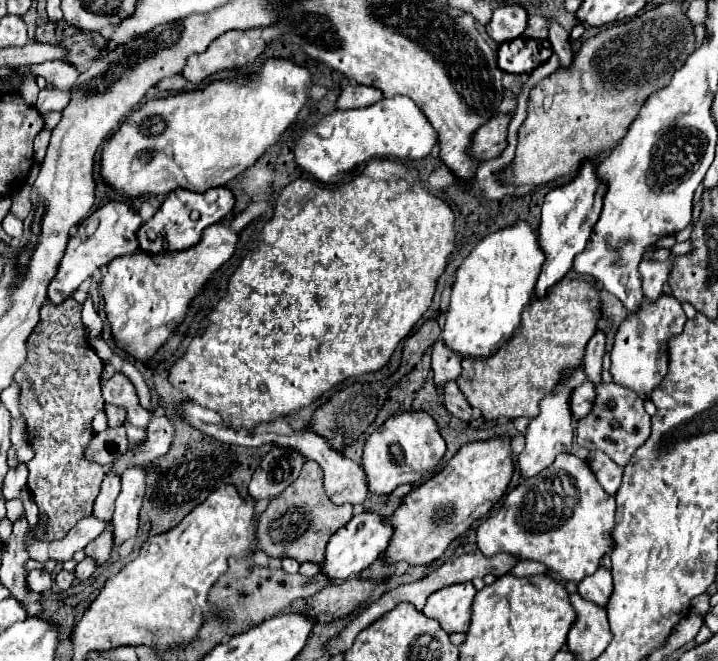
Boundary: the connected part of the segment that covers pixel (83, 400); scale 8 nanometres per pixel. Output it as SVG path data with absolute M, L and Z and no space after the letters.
M66 298L62 304L46 304L40 310L38 328L30 334L28 360L14 374L14 382L20 386L18 408L26 420L28 444L34 450L34 458L26 464L30 470L28 488L40 512L48 514L50 532L46 540L64 538L74 524L92 514L92 504L104 480L104 468L88 464L84 458L84 448L94 436L92 418L104 408L100 392L104 364L90 348L80 308L74 298Z

